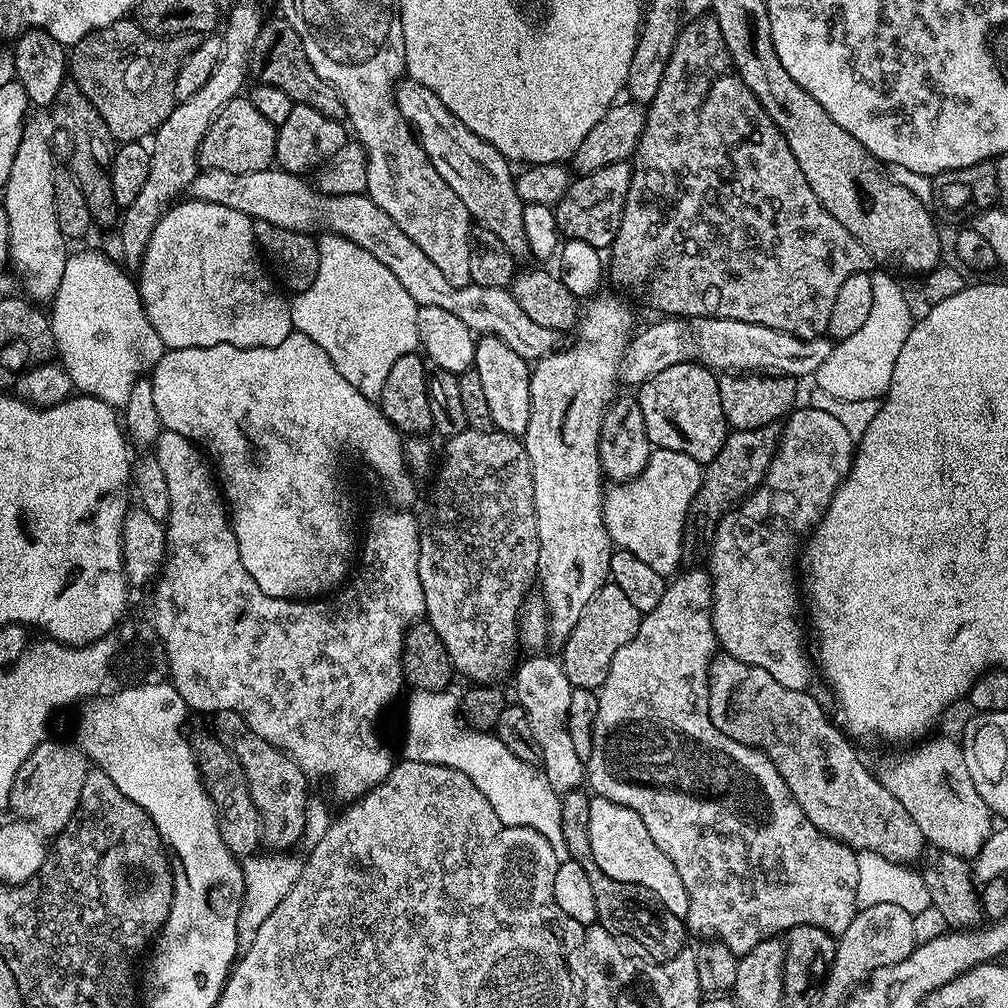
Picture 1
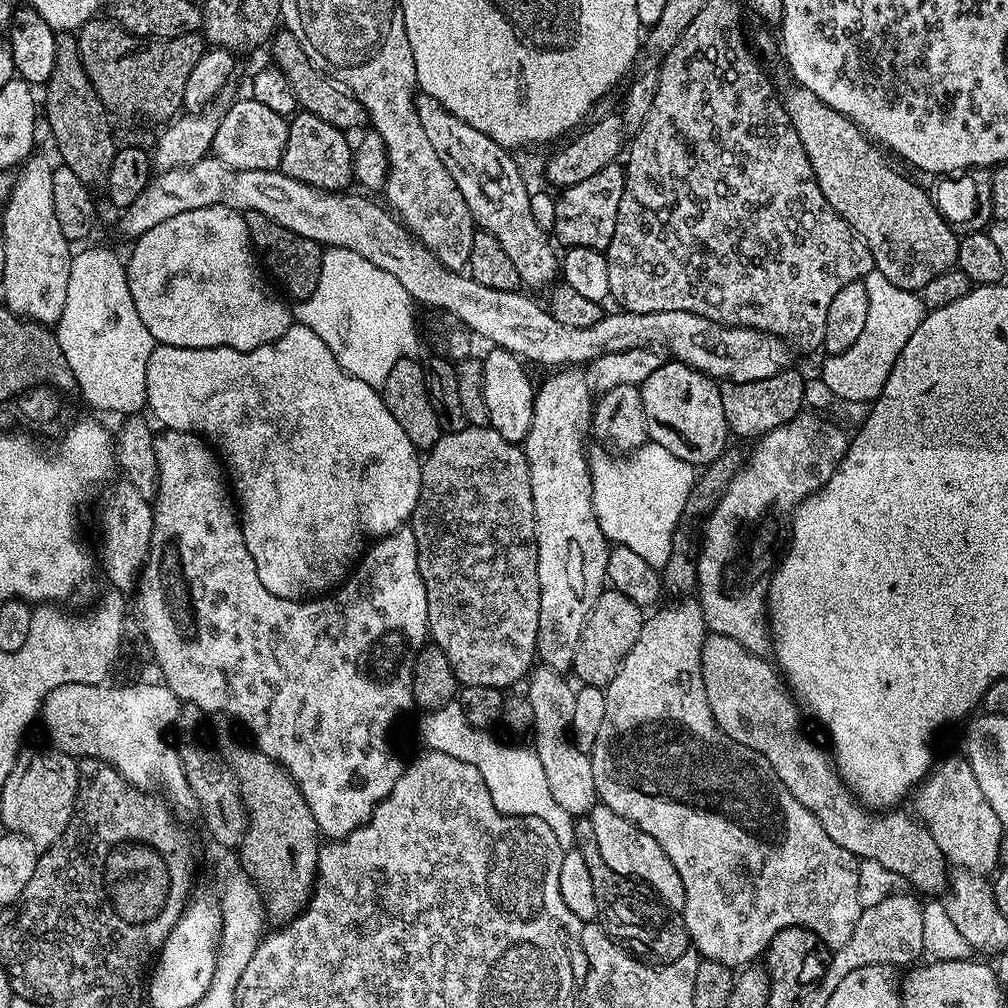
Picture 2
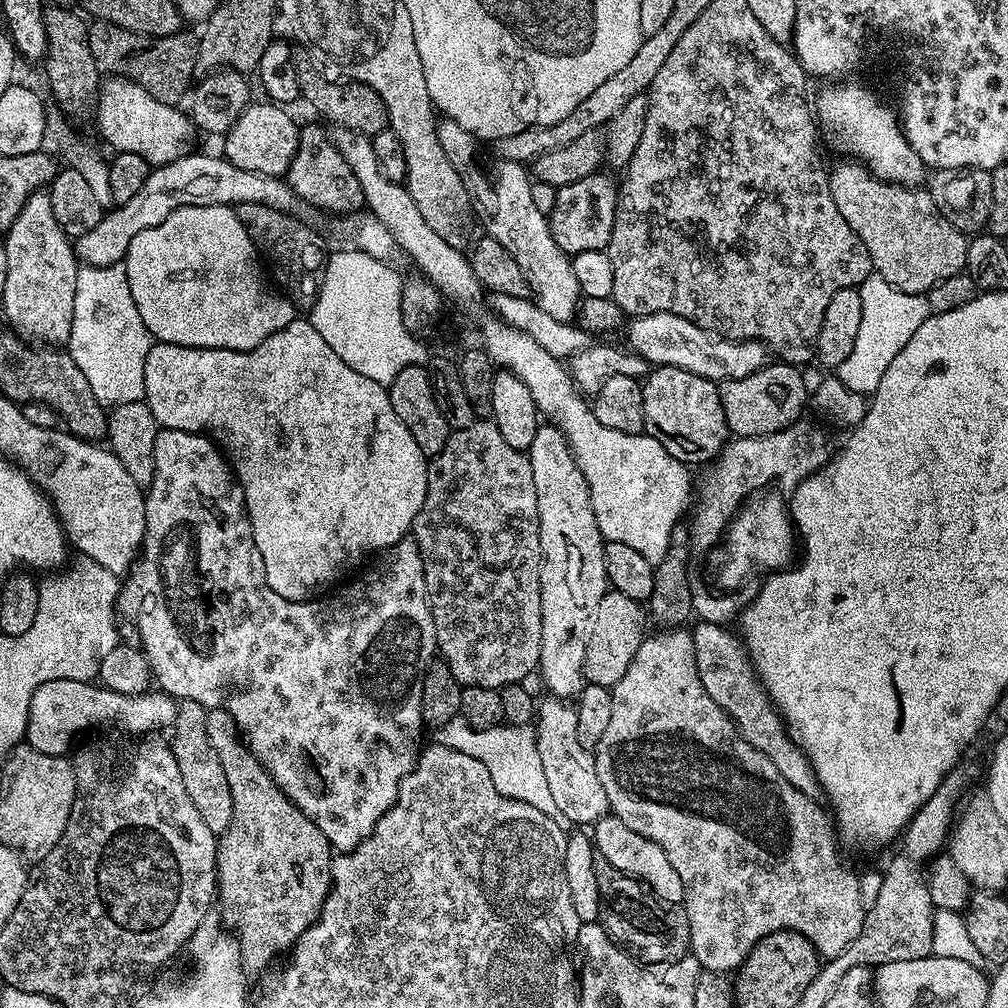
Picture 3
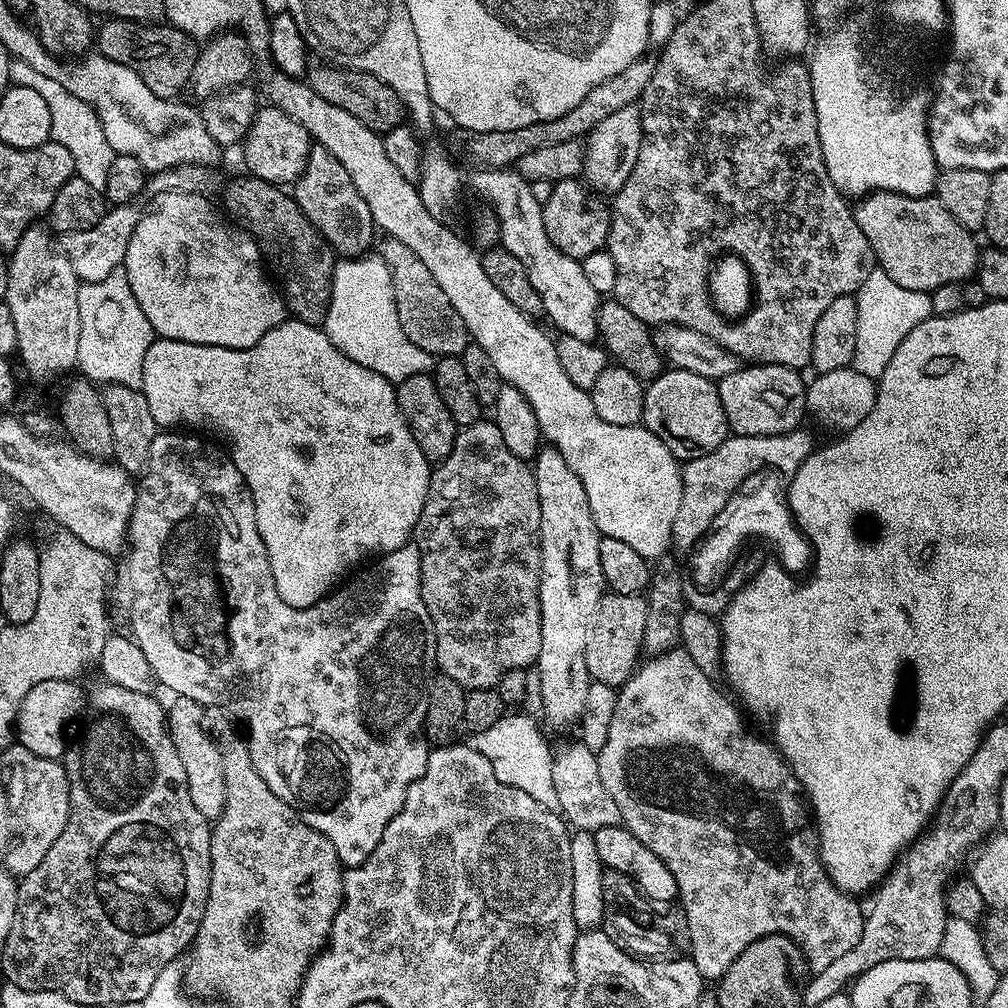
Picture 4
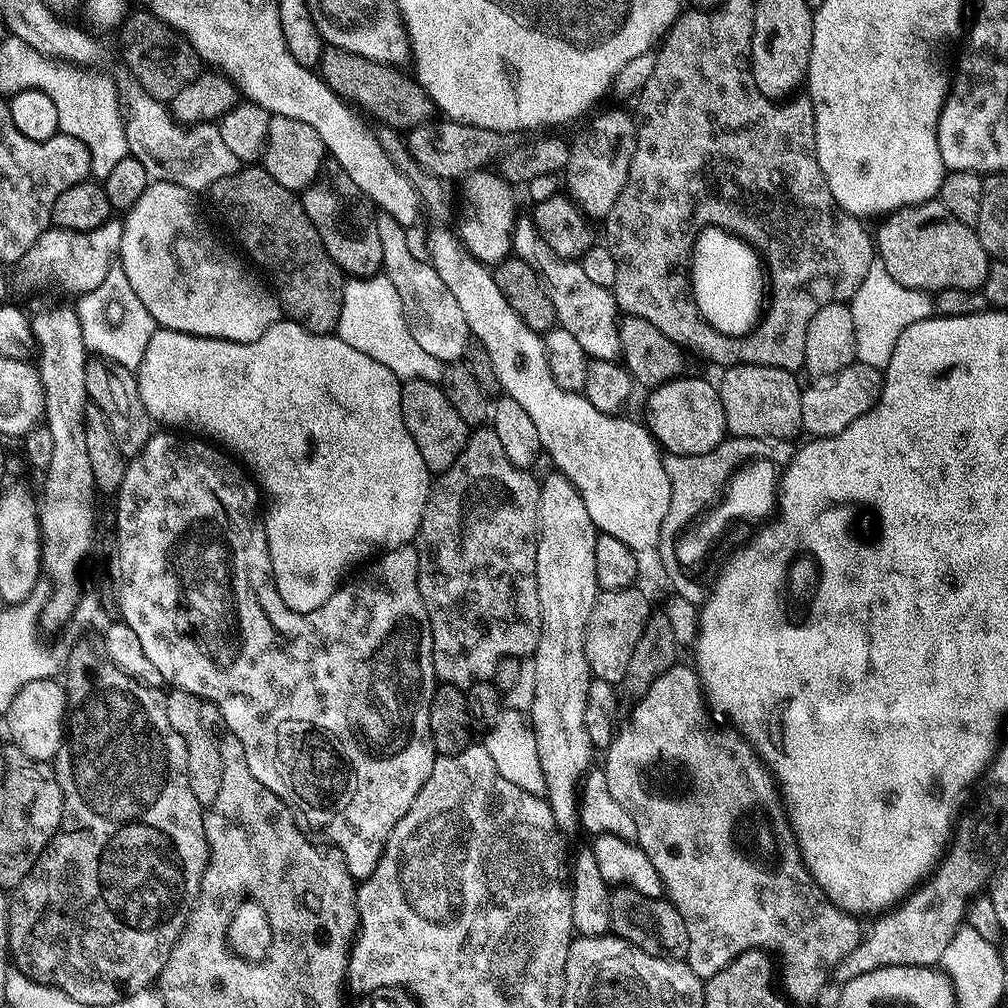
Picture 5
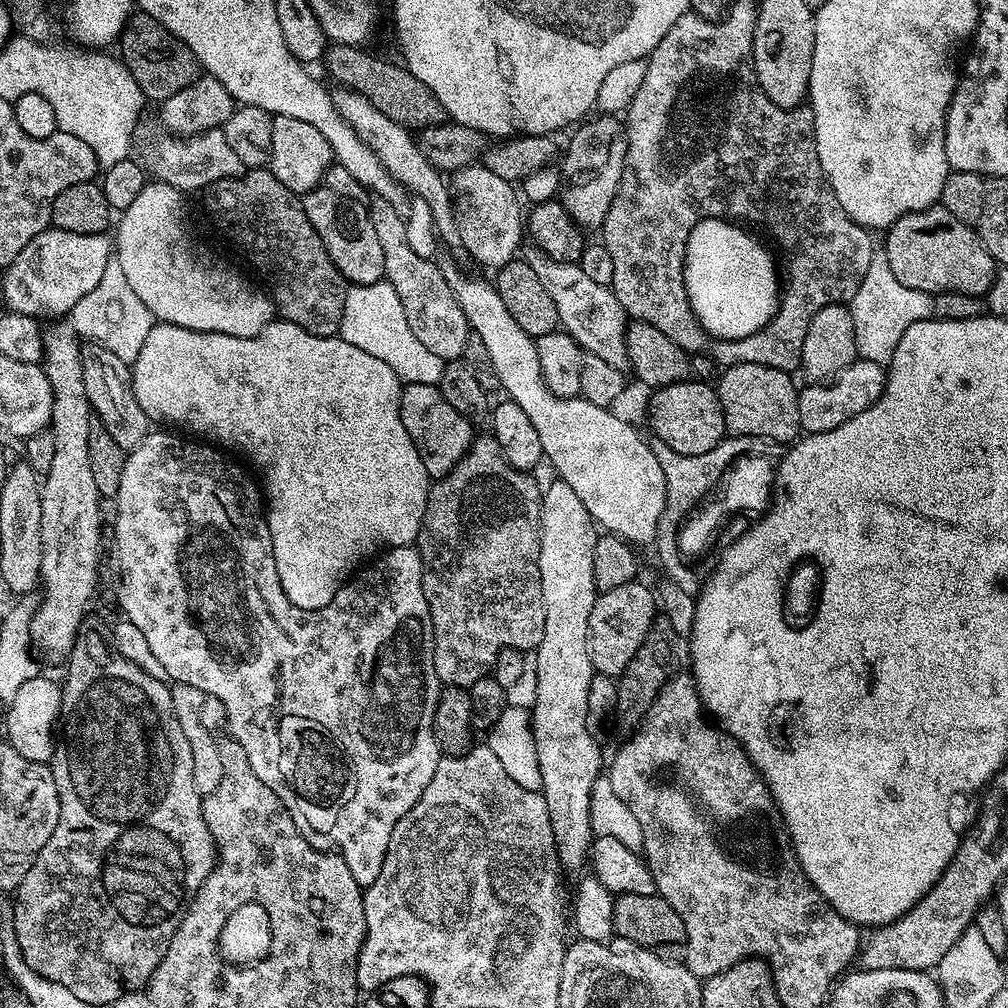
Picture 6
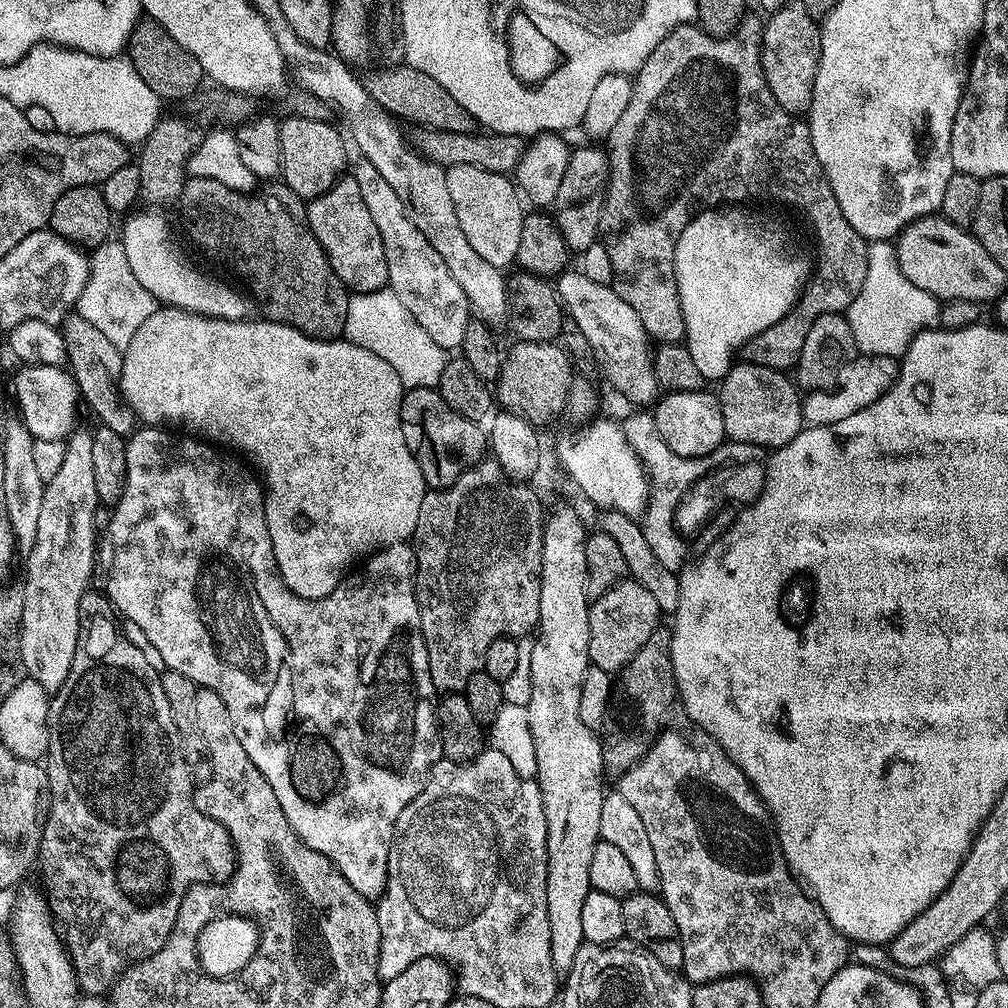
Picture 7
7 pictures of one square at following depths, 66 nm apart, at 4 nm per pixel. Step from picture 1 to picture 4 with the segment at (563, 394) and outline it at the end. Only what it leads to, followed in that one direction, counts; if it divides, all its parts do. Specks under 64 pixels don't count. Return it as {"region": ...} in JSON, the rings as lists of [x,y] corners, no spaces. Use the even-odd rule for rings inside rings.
{"region":[[[541,447],[532,473],[540,503],[540,617],[542,650],[534,665],[541,676],[542,713],[556,728],[575,725],[584,713],[590,677],[586,670],[586,638],[598,602],[606,594],[598,546],[602,535],[594,522],[586,490],[558,449]]]}

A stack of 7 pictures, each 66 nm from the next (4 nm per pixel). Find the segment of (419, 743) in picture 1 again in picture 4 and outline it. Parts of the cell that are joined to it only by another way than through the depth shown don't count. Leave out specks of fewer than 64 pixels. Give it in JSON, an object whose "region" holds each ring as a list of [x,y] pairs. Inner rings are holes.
{"region":[[[505,714],[486,730],[475,733],[471,737],[472,747],[494,766],[494,774],[498,774],[498,782],[506,782],[506,786],[514,786],[518,790],[526,790],[534,802],[542,802],[542,806],[558,809],[558,794],[554,794],[554,778],[552,774],[553,749],[548,749],[540,728],[528,716],[511,716]]]}

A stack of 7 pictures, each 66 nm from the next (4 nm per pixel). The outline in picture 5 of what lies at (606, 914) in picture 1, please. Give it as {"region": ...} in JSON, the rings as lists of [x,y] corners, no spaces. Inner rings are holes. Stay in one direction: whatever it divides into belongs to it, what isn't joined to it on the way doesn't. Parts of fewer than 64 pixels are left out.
{"region":[[[616,886],[609,891],[608,901],[611,931],[615,935],[651,956],[687,961],[690,934],[686,934],[686,922],[682,922],[682,914],[678,914],[667,898],[646,898],[646,894],[638,894],[638,890]]]}

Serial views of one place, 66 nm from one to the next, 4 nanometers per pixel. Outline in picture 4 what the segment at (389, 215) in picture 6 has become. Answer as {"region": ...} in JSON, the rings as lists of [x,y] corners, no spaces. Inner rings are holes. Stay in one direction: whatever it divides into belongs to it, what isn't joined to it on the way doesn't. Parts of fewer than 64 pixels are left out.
{"region":[[[388,238],[383,241],[384,252],[382,251],[382,263],[390,270],[392,275],[392,285],[394,286],[394,298],[398,306],[398,322],[414,342],[422,350],[426,350],[434,358],[442,356],[460,356],[465,346],[470,343],[468,328],[462,322],[458,310],[450,306],[450,298],[434,282],[434,277],[430,275],[430,270],[426,270],[414,250],[410,246],[402,246],[402,242]]]}

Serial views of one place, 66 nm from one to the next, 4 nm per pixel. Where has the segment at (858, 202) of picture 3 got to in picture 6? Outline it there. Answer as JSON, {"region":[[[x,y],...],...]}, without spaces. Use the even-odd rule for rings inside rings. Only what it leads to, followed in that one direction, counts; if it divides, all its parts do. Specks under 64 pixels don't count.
{"region":[[[942,206],[923,208],[898,218],[887,229],[882,251],[894,270],[894,278],[910,290],[929,294],[957,292],[984,296],[996,277],[997,263],[981,242],[977,229],[958,222],[950,210]]]}

